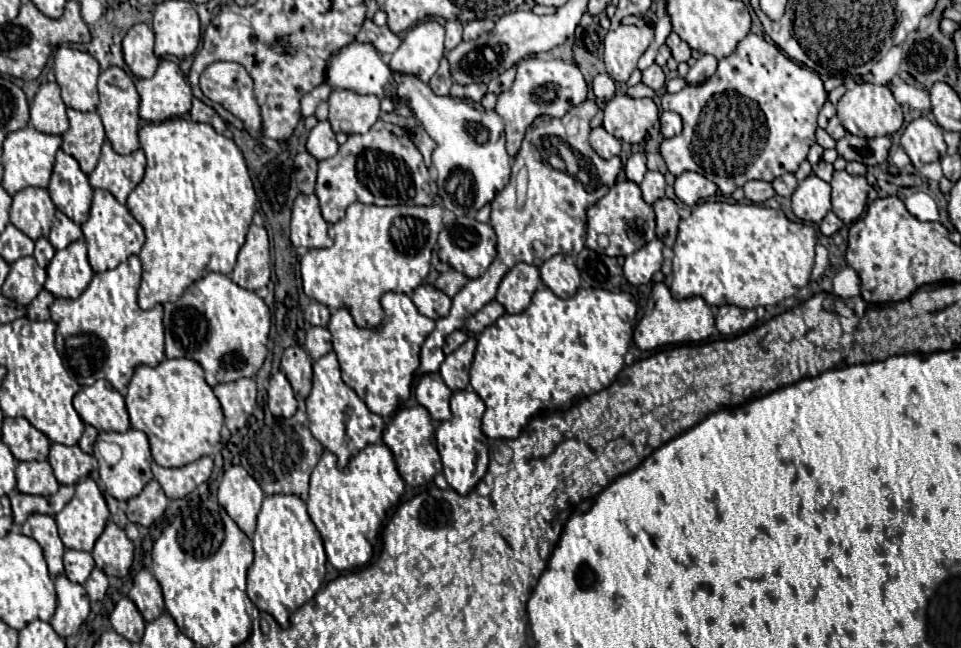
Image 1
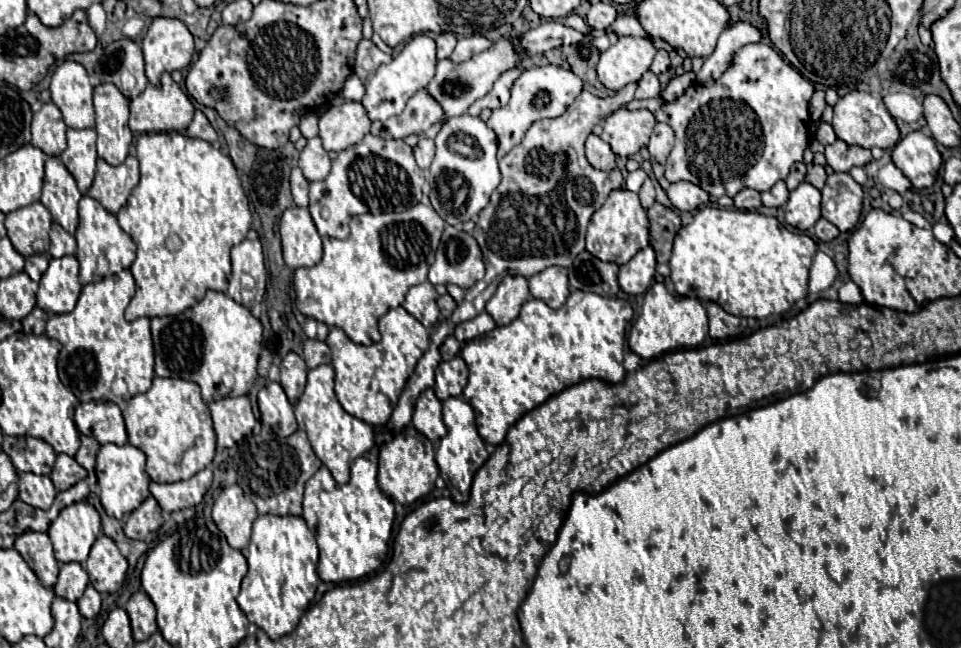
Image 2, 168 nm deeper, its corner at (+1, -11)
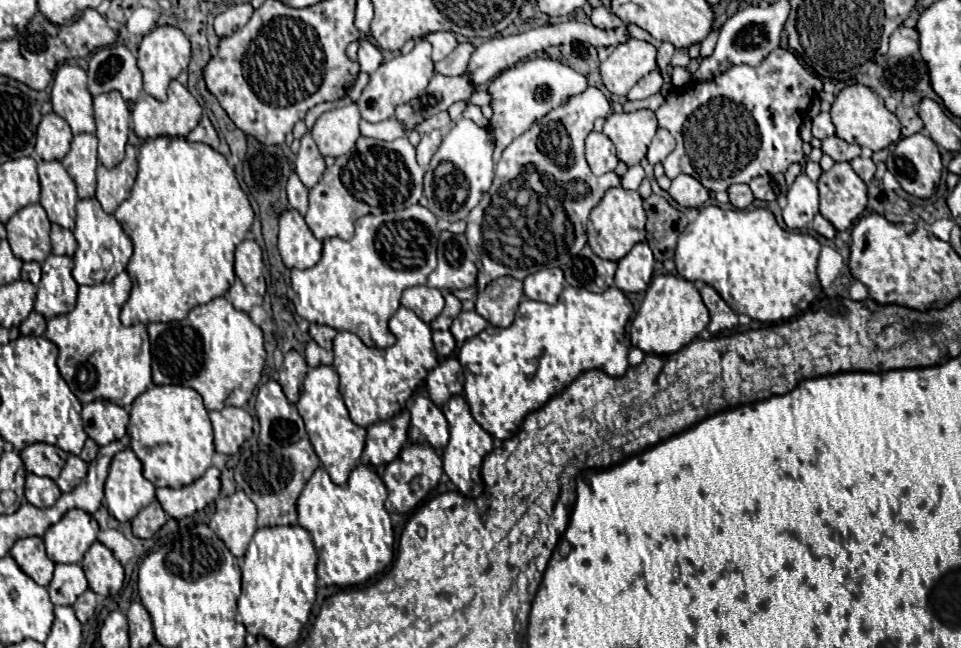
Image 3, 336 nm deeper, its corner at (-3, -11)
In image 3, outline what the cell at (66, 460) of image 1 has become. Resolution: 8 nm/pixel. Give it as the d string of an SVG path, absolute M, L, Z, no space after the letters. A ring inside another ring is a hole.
M68 455L68 461L66 461L66 465L56 481L60 491L68 493L68 491L76 489L78 483L86 477L86 469L88 469L88 465L78 455Z

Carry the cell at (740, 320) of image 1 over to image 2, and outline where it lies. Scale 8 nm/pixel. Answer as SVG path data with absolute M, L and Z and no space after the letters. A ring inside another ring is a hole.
M704 303L710 319L710 337L718 341L728 341L744 333L748 327L748 321L744 317L734 317L726 313L720 305L716 303Z

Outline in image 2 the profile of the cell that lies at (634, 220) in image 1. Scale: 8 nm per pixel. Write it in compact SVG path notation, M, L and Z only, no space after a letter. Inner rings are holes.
M616 189L610 193L608 201L592 215L586 235L586 251L600 261L612 261L618 265L628 263L640 249L648 247L648 217L636 193L626 189Z

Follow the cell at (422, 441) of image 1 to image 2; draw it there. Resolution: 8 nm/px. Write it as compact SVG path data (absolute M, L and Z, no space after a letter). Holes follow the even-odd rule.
M412 425L398 431L388 443L380 447L380 461L378 461L378 483L382 491L402 505L410 505L416 499L428 495L434 489L434 483L440 475L440 469L434 459L434 449L424 435L420 435Z

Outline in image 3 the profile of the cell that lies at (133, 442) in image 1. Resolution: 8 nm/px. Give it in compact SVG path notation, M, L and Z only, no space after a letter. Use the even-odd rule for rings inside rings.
M132 449L114 455L104 485L103 505L120 523L132 521L134 515L154 499L156 487L142 475L142 463Z

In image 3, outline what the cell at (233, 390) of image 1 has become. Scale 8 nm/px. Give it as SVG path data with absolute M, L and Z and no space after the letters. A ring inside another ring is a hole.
M224 407L222 411L210 411L214 427L216 453L234 455L252 435L252 417L238 407Z

